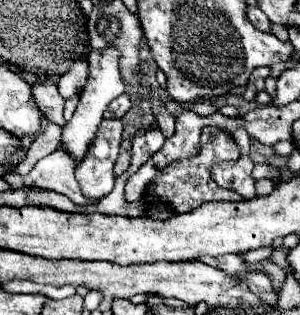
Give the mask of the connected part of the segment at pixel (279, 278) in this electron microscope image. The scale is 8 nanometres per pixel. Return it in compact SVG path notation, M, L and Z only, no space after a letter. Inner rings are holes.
M262 260L260 264L250 264L250 270L256 270L256 268L260 268L260 270L268 272L268 274L270 274L270 278L272 278L274 290L276 290L276 292L280 292L280 284L284 282L284 272L282 272L278 266L274 266L274 264L266 262L266 260Z

